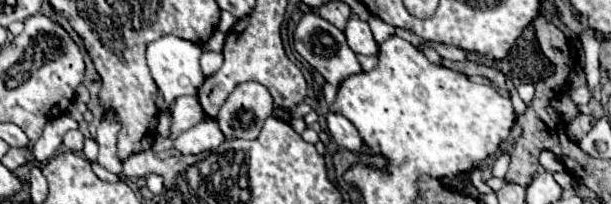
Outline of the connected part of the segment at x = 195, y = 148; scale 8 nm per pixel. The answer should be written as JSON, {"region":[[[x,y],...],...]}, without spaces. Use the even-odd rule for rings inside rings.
{"region":[[[206,121],[184,131],[176,141],[156,136],[151,150],[156,154],[174,148],[178,149],[182,155],[198,155],[198,153],[216,149],[222,141],[224,141],[224,135],[220,133],[218,125],[214,121]]]}

